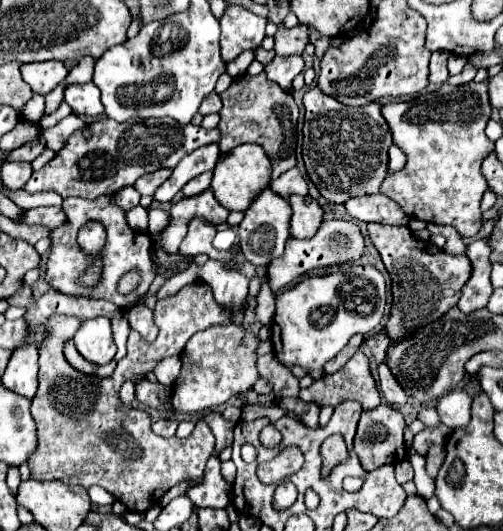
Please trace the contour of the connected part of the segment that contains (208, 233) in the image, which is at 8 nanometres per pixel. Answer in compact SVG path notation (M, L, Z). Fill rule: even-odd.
M193 219L189 223L189 233L187 237L183 239L179 251L183 255L187 253L195 253L195 251L201 251L201 253L207 253L209 257L215 257L219 261L229 261L233 259L233 251L219 251L213 247L213 237L215 237L217 229L209 223L205 223L203 219Z

